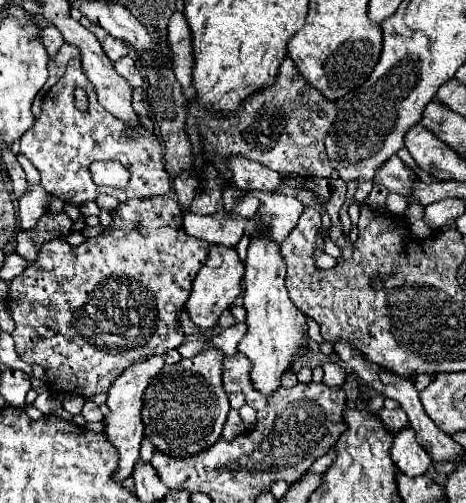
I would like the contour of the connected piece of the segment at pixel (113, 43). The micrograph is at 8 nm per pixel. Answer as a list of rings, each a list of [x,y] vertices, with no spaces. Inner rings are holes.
[[[83,17],[83,19],[81,19],[81,23],[83,23],[91,33],[95,33],[95,37],[99,39],[99,43],[101,43],[103,51],[111,57],[111,61],[117,61],[117,57],[123,57],[125,53],[129,53],[127,45],[125,45],[121,39],[111,37],[111,35],[109,35],[109,33],[105,33],[99,25],[93,25],[87,17]]]

